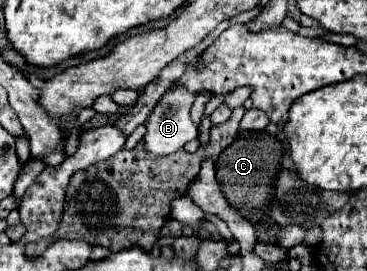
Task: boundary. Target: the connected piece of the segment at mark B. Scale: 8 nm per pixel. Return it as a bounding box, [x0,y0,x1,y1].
[147,90,197,154]

